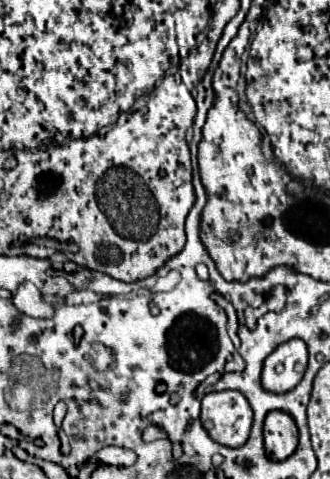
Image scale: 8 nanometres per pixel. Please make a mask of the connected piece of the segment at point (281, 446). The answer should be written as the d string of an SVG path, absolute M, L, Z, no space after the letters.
M270 411L264 421L264 449L272 461L284 461L296 451L298 427L284 411Z

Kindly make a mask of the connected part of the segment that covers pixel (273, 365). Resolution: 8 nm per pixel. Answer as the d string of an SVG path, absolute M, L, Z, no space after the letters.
M290 339L278 345L264 361L262 387L272 393L294 389L308 365L308 347L302 339Z

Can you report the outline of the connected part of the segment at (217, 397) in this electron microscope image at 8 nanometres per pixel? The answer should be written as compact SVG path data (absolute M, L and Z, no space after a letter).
M240 391L208 393L202 399L200 421L216 443L240 447L250 435L252 409Z

